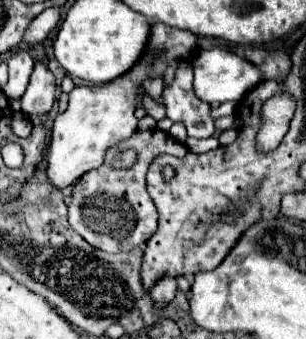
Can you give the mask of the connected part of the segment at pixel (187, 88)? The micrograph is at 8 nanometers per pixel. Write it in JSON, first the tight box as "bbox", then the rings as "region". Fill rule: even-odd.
{"bbox":[163,63,215,139],"region":[[[179,63],[175,81],[163,89],[167,117],[187,127],[189,137],[207,139],[215,135],[215,119],[211,117],[211,105],[201,101],[193,91],[191,63]]]}

